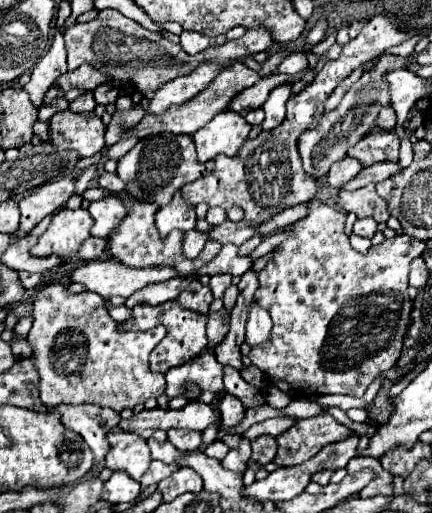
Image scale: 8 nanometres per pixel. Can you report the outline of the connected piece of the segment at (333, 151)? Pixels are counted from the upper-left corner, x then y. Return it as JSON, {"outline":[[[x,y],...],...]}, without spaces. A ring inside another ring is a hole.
{"outline":[[[382,54],[382,56],[374,58],[374,68],[366,70],[362,74],[362,78],[344,94],[340,106],[334,108],[332,112],[324,112],[324,116],[318,122],[318,126],[314,126],[314,128],[310,128],[310,130],[300,134],[298,152],[302,156],[306,174],[310,174],[316,180],[326,176],[330,166],[334,162],[338,162],[340,158],[344,158],[346,150],[350,146],[354,146],[360,138],[364,138],[368,132],[372,132],[376,128],[376,120],[378,120],[380,110],[384,106],[390,106],[390,86],[384,80],[384,76],[390,74],[392,70],[410,68],[414,64],[416,64],[416,54],[412,54],[412,56]]]}

